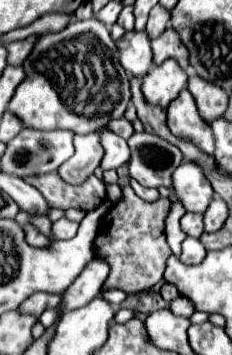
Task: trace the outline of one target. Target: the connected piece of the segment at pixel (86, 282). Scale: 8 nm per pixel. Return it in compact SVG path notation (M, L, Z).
M94 257L84 267L84 271L76 277L76 281L66 289L62 309L72 311L72 309L88 305L96 295L100 295L100 287L106 281L108 273L110 273L108 263L98 259L98 257Z

